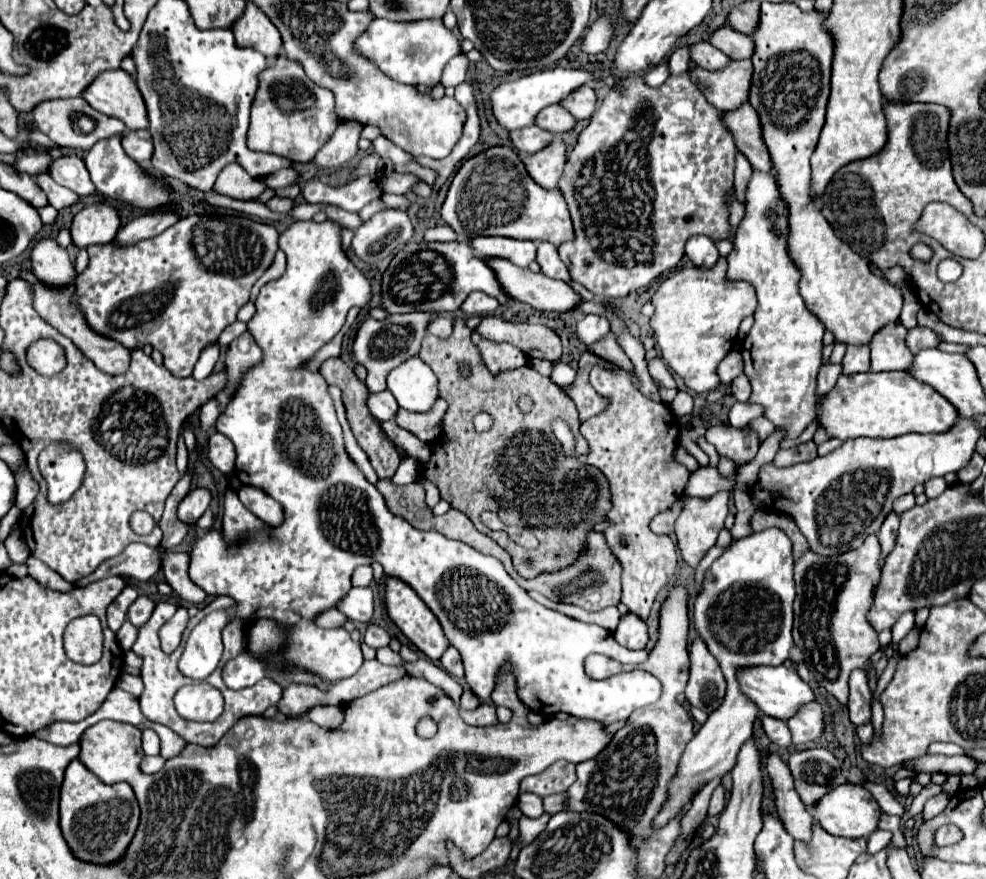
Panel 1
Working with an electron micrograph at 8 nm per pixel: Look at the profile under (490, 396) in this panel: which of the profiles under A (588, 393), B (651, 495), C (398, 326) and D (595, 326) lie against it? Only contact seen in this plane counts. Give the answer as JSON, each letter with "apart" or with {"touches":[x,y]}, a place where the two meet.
{"A":{"touches":[574,404]},"B":{"touches":[607,481]},"C":{"touches":[421,344]},"D":"apart"}

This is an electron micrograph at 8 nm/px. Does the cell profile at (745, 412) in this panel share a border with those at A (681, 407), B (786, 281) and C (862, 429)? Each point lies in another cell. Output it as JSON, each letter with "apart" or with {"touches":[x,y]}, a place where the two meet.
{"A":"apart","B":{"touches":[758,403]},"C":"apart"}

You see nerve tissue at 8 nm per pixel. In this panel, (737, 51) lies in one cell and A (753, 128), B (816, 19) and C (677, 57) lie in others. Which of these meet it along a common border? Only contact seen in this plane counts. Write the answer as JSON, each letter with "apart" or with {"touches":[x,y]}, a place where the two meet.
{"A":"apart","B":{"touches":[754,47]},"C":"apart"}

